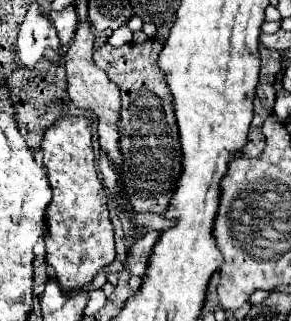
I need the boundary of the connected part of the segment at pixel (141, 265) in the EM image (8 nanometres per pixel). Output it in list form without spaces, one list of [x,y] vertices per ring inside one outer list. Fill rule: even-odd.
[[[149,231],[149,233],[145,233],[129,249],[129,255],[127,255],[125,265],[131,269],[133,275],[139,275],[139,277],[145,275],[145,269],[147,269],[147,263],[149,263],[149,253],[153,251],[153,245],[157,243],[157,237],[161,237],[161,231]]]

